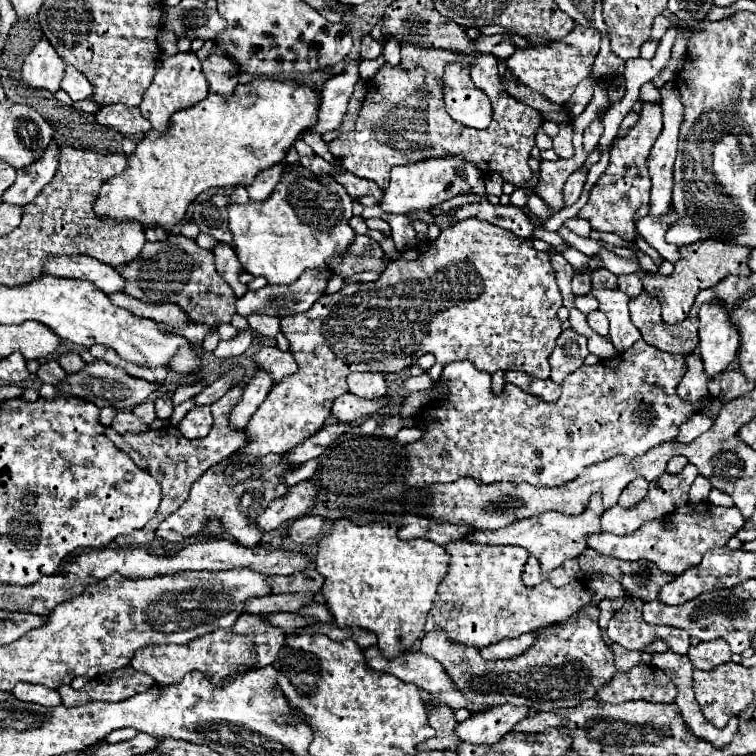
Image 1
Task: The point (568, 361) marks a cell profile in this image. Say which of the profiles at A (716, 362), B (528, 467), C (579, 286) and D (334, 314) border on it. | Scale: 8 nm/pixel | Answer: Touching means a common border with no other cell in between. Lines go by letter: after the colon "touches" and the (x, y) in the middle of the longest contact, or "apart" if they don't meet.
A: apart
B: touches (571, 373)
C: apart
D: touches (551, 353)

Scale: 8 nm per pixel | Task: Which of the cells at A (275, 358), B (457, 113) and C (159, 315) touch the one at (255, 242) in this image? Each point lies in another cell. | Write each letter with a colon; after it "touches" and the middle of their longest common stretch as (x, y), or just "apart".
A: apart
B: apart
C: apart

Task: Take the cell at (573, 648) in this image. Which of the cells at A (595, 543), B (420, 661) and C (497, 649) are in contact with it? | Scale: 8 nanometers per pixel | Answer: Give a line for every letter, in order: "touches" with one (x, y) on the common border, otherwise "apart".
A: apart
B: touches (451, 679)
C: touches (512, 657)

